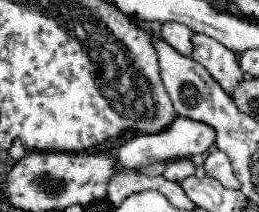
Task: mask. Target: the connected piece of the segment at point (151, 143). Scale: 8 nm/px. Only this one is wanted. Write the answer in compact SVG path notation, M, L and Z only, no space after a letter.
M175 118L173 124L159 134L151 134L151 136L133 136L131 140L127 140L115 156L115 164L119 170L139 170L145 168L149 164L161 162L161 160L169 160L175 156L195 156L195 154L203 154L209 150L209 146L215 140L215 132L213 128L209 128L203 122L195 122L189 118Z

